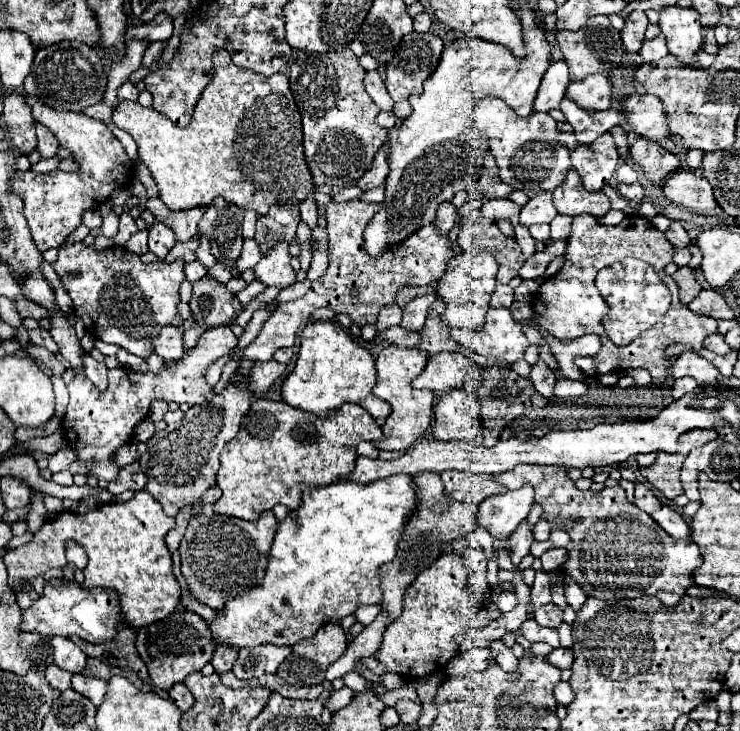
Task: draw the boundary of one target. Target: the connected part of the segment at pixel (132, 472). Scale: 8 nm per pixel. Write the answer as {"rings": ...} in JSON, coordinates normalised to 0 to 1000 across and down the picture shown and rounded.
{"rings":[[[181,632],[181,635],[173,635],[170,640],[165,640],[162,646],[159,646],[159,651],[157,651],[157,657],[151,657],[149,662],[146,662],[146,673],[149,676],[165,676],[168,670],[192,670],[195,665],[197,665],[197,651],[195,651],[195,646],[189,643],[189,635],[186,632]]]}

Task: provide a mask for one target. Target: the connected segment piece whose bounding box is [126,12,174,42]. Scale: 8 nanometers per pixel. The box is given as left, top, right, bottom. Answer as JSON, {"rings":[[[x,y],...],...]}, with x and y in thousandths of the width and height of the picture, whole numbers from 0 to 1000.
{"rings":[[[214,16],[214,22],[203,30],[203,33],[192,33],[192,36],[173,36],[170,52],[189,52],[189,55],[227,55],[232,49],[232,38],[235,38],[235,27],[232,22],[227,22],[224,16]]]}

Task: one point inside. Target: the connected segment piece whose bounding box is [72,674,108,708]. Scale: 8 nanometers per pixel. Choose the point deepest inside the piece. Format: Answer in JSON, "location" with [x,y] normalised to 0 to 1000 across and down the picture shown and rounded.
{"location":[127,943]}

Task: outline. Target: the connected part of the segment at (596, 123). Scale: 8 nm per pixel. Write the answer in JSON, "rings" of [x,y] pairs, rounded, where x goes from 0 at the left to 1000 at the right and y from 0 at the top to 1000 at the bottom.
{"rings":[[[765,134],[759,137],[757,150],[762,153],[765,164],[776,175],[781,197],[789,197],[789,200],[800,197],[808,186],[819,183],[827,172],[832,172],[841,164],[841,153],[832,148],[797,156],[795,150],[781,150],[776,140],[765,140]]]}

